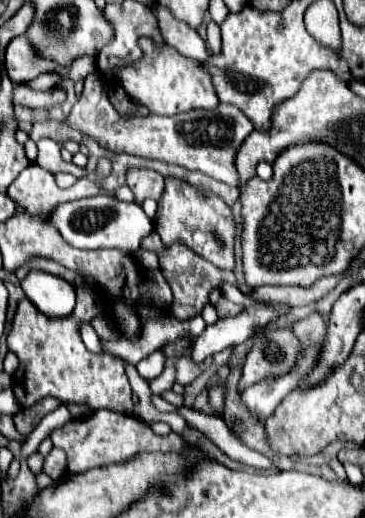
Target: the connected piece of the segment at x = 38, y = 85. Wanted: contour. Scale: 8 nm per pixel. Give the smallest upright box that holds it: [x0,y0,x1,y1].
[31,73,63,91]

